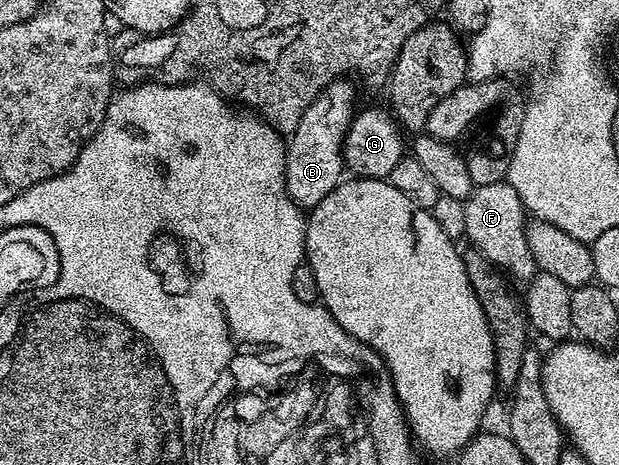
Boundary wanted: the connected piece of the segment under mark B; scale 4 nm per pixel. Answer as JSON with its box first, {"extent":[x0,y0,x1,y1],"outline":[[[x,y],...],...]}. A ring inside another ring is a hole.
{"extent":[285,79,355,211],"outline":[[[340,79],[329,83],[322,93],[301,115],[301,123],[289,134],[286,142],[285,187],[291,201],[300,210],[310,211],[329,191],[337,188],[345,173],[343,164],[343,140],[355,118],[355,89],[350,80]],[[343,173],[343,174],[342,174]]]}

